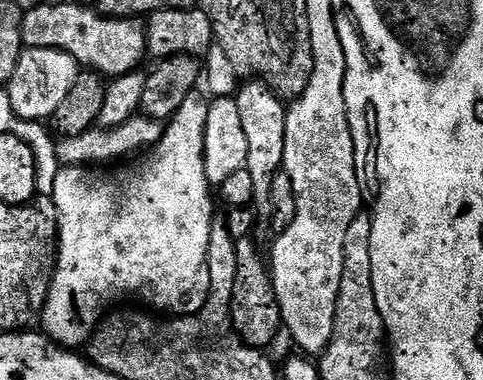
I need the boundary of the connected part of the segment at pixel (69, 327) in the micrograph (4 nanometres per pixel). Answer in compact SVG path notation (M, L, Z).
M196 88L193 92L189 92L189 96L185 96L185 104L181 104L181 108L170 118L166 123L165 129L163 131L163 139L155 143L154 146L150 147L142 156L136 157L134 161L130 164L120 165L118 168L92 168L90 166L63 166L57 172L57 180L53 180L53 192L50 194L50 198L55 201L55 207L59 213L59 252L57 255L57 261L55 264L55 274L51 278L51 286L47 290L47 302L43 306L43 313L41 315L41 326L43 322L42 329L45 331L46 337L50 338L51 341L62 346L64 348L83 348L86 347L87 343L91 341L91 335L95 333L95 327L103 321L105 317L105 312L111 305L114 304L118 298L131 298L136 294L141 301L144 302L147 307L155 312L162 312L167 316L178 316L180 314L196 314L201 307L203 307L207 302L207 297L211 291L211 281L209 280L209 268L207 267L207 253L209 252L209 236L211 235L211 224L213 221L213 215L211 215L211 194L213 198L213 188L207 183L207 177L205 176L205 156L203 155L203 141L205 140L205 124L207 123L207 117L209 116L209 98L202 89Z

